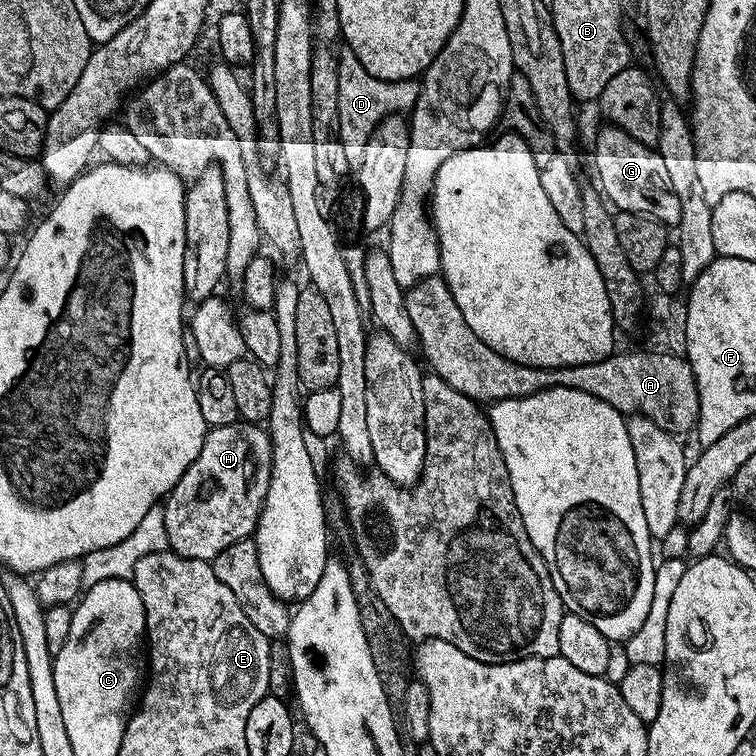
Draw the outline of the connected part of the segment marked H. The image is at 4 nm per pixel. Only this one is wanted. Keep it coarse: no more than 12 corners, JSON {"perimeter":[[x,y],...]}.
{"perimeter":[[209,428],[162,504],[169,549],[210,562],[256,531],[272,437]]}

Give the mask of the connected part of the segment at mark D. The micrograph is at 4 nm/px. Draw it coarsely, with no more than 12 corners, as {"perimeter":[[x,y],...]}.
{"perimeter":[[338,55],[338,139],[359,166],[387,116],[411,113],[416,80],[374,78]]}

